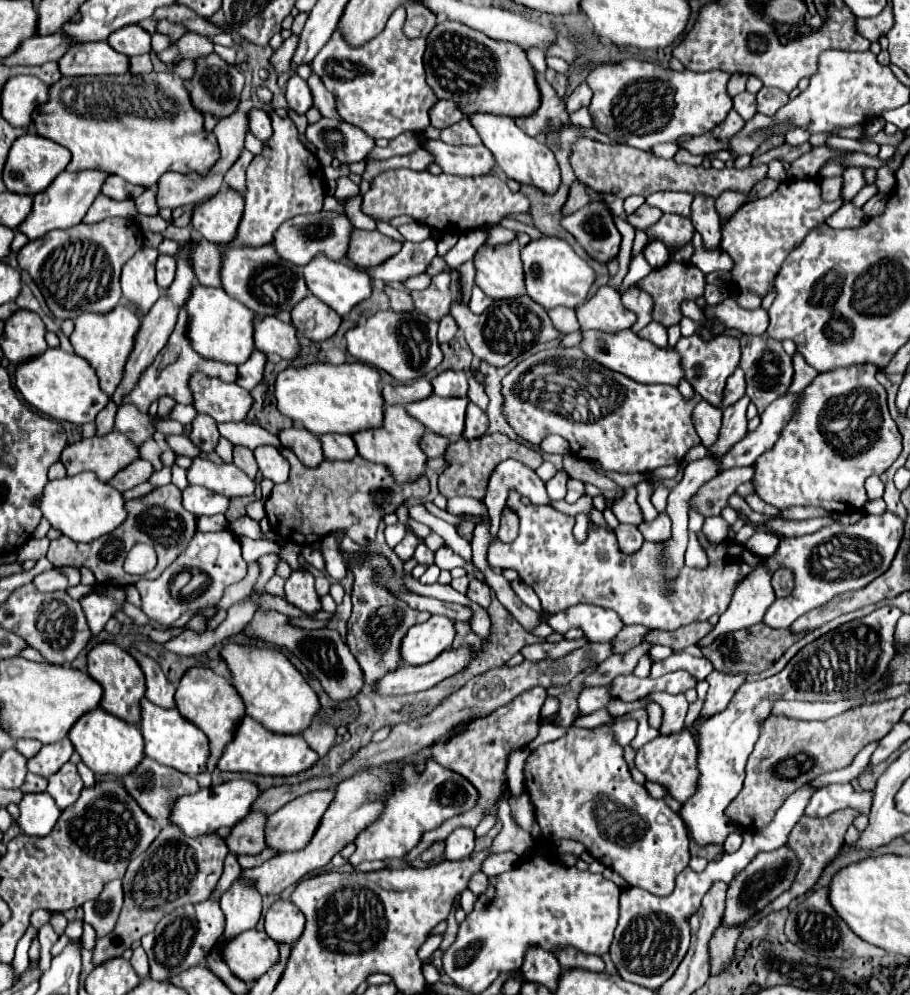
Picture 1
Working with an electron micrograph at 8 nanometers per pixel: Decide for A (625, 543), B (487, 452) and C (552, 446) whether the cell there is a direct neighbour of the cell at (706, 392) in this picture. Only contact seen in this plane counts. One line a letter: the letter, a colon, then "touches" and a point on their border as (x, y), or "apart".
A: apart
B: apart
C: apart

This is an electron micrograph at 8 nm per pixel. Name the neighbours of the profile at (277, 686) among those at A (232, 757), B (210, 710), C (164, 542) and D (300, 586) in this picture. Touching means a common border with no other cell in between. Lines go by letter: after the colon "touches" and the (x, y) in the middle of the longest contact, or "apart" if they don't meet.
A: touches (269, 729)
B: touches (238, 694)
C: apart
D: apart

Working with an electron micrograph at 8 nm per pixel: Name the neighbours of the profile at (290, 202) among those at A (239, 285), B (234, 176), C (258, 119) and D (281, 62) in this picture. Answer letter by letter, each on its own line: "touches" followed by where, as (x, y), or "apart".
A: touches (248, 246)
B: touches (246, 176)
C: touches (271, 125)
D: apart

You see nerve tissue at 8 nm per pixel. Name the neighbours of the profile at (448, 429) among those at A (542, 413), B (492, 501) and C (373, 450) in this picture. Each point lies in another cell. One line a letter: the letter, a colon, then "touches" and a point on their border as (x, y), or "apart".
A: apart
B: apart
C: touches (414, 418)

